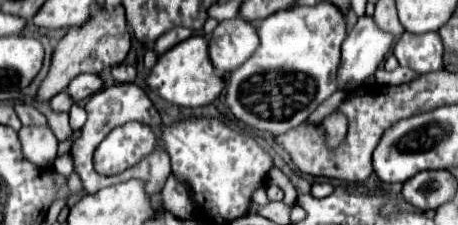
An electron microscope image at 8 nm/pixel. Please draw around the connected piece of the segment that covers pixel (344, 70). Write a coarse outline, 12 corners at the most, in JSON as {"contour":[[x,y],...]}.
{"contour":[[370,16],[342,42],[338,90],[372,76],[392,46]]}

